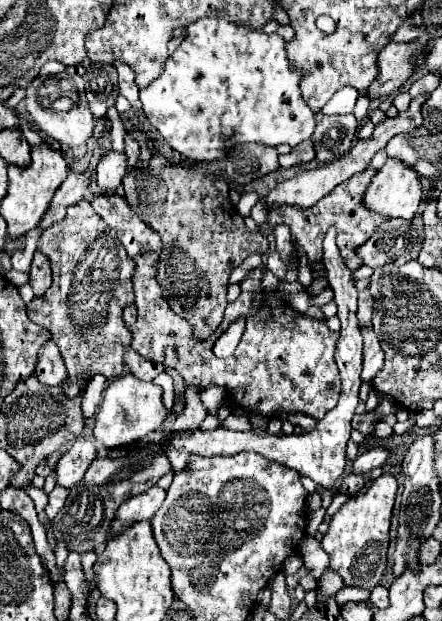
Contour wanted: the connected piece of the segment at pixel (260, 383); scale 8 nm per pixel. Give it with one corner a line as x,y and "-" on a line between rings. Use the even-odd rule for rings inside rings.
118,192
96,194
96,196
92,196
90,204
98,212
98,216
112,230
116,230
118,240
124,244
128,256
134,260
136,268
134,268
132,282
134,282
134,292
136,292
134,302
138,308
138,320
130,326
130,332
132,332
132,348
144,360
172,366
184,378
186,386
196,386
200,392
212,384
224,388
228,394
228,400
234,406
240,406
246,412
246,416
258,414
262,418
278,418
282,412
304,412
316,420
322,420
322,416
326,416
326,412
330,412
330,408
334,408
334,404
338,404
340,376
338,376
338,366
334,360
338,334
330,332
330,328
326,326
324,320
316,320
316,318
308,318
306,314
298,314
286,300
280,298
280,294
264,290
264,286
262,286
262,278
266,274
264,264
248,272
248,276
240,282
240,288
242,288
240,296
226,306
226,318
222,320
222,324
216,328
216,332
212,336
208,336
204,342
200,342
194,338
192,326
188,324
188,320
180,318
172,308
168,308
168,302
162,296
162,288
158,282
158,260
162,260
162,238
158,236
158,232
154,232
146,222
142,222
138,218
138,214
130,208
126,198
-
254,300
260,300
258,308
252,308
-
238,318
246,320
246,330
238,344
238,352
234,352
226,360
220,360
214,356
212,346
222,336
222,332
228,328
228,324

